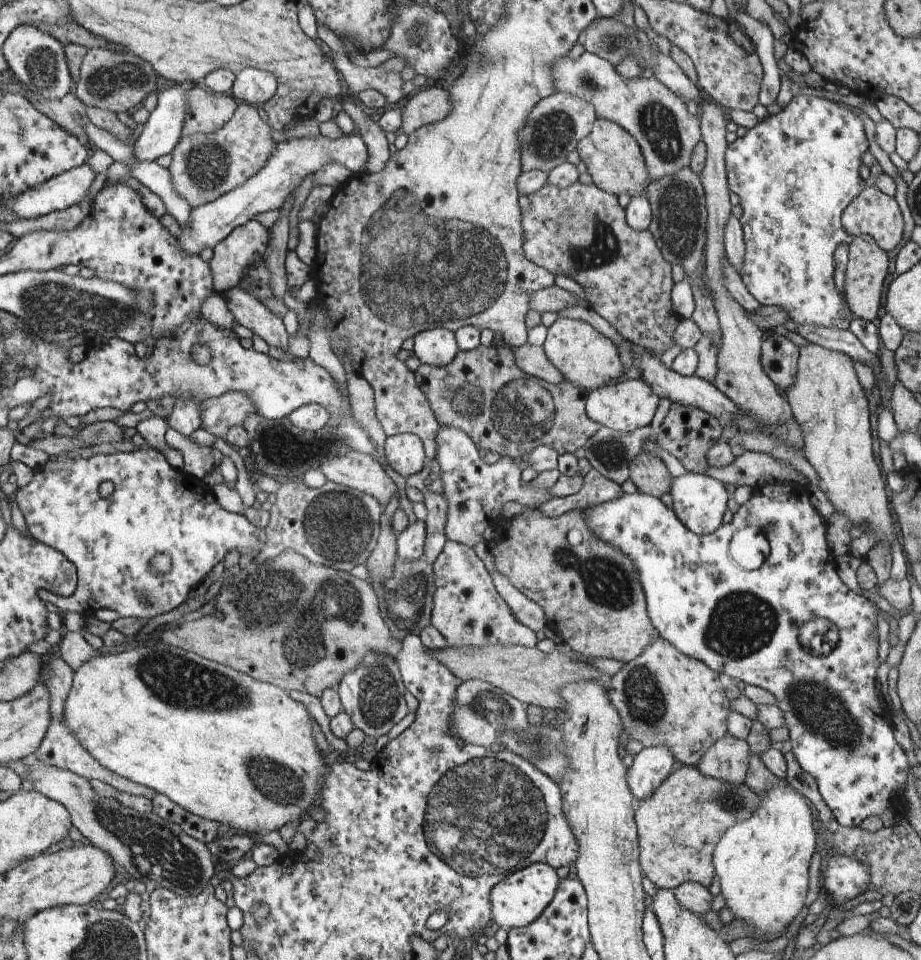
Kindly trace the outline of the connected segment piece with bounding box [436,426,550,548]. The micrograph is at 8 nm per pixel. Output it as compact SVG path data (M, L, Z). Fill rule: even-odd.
M452 426L438 428L437 456L439 476L443 483L442 496L447 497L445 533L448 539L473 548L484 539L484 530L507 502L518 502L524 508L537 508L550 499L550 492L522 484L518 461L504 455L494 464L486 464L478 455L479 448L463 430Z

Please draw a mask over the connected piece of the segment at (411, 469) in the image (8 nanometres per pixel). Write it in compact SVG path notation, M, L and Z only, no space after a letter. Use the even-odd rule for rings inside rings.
M417 434L390 435L385 442L385 459L394 471L407 479L424 468L425 445Z

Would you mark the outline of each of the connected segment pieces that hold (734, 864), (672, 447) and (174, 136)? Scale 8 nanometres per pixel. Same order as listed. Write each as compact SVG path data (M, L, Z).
M780 784L764 794L752 818L731 826L718 841L713 861L721 888L720 894L725 899L726 908L733 913L734 920L742 920L750 927L754 943L762 942L764 935L780 933L788 928L804 907L808 892L808 867L818 844L814 828L815 817L815 810L804 794L791 785Z
M673 402L668 415L664 418L656 437L656 444L660 448L667 450L670 454L678 458L684 468L692 474L708 475L707 452L720 441L723 425L711 414L694 408Z
M169 86L168 89L157 94L157 106L143 124L142 134L133 145L134 158L142 162L154 162L163 154L170 154L180 142L182 126L188 114L188 90Z

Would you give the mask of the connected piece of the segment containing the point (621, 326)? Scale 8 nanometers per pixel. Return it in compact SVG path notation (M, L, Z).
M580 181L568 188L546 183L530 197L530 208L521 213L525 228L525 254L530 262L552 271L554 275L566 274L578 282L584 288L588 305L630 343L642 346L659 357L672 348L674 331L681 322L676 314L672 316L672 266L662 256L661 247L649 229L640 232L629 225L622 198L594 183L582 184Z

